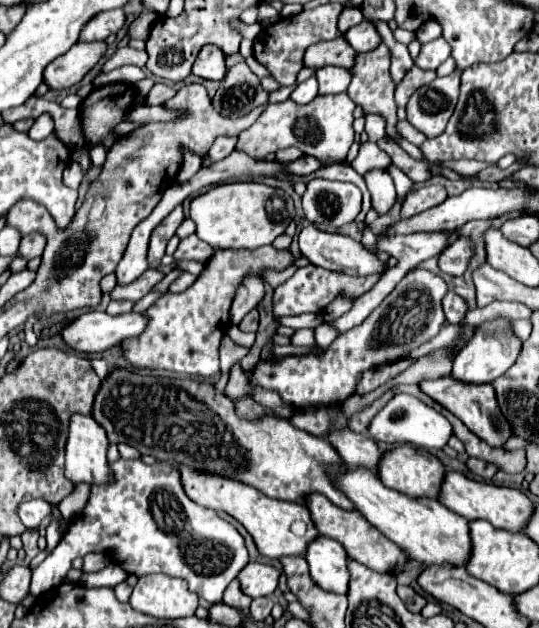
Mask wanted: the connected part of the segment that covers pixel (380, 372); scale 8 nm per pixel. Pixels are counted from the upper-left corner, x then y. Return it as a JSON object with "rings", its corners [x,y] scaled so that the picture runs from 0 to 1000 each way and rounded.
{"rings":[[[738,576],[727,583],[701,583],[694,589],[679,589],[679,596],[672,596],[672,608],[664,608],[664,621],[657,621],[660,627],[679,627],[686,621],[698,621],[701,615],[716,611],[724,602],[731,602],[742,589],[750,589],[761,576]]]}

